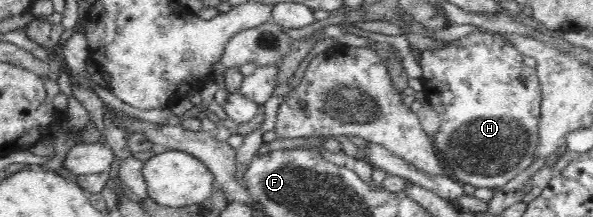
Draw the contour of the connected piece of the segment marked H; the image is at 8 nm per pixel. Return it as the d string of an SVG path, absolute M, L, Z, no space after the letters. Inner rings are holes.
M476 30L475 32L466 35L466 37L461 37L460 39L448 42L448 45L441 49L421 51L421 57L418 62L423 69L423 74L420 79L423 82L428 103L434 106L434 110L441 118L440 128L436 133L434 145L437 149L438 157L446 159L445 161L450 165L448 169L452 171L454 179L462 185L470 184L474 186L474 188L497 189L503 187L512 179L515 179L520 173L522 173L522 171L525 171L530 167L532 161L534 161L535 154L537 153L536 149L539 147L540 138L539 122L541 119L542 104L539 80L540 76L538 75L536 68L529 67L524 63L522 57L524 57L524 54L522 54L514 44L510 44L506 38L500 36L500 34L482 32L482 30Z

